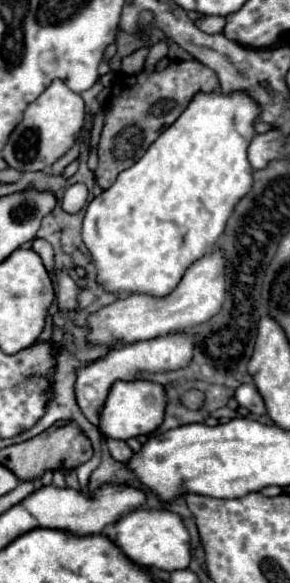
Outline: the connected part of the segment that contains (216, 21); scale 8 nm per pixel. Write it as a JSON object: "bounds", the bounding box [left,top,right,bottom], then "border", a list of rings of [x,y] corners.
{"bounds":[195,16,225,34],"border":[[[201,16],[199,20],[195,20],[197,28],[207,32],[207,34],[219,34],[225,26],[225,18],[223,16]]]}

